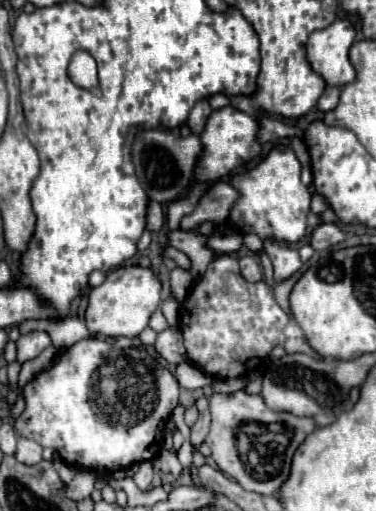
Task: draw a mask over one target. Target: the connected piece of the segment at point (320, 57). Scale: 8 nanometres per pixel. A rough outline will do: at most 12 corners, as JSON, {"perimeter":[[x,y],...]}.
{"perimeter":[[349,19],[311,33],[307,61],[327,85],[355,79]]}

